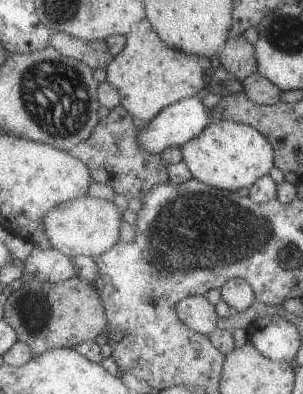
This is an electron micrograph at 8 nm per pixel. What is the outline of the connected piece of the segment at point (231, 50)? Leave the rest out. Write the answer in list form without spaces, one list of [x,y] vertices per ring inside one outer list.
[[[243,35],[231,38],[220,51],[219,58],[221,65],[229,69],[239,81],[258,71],[257,49]]]

